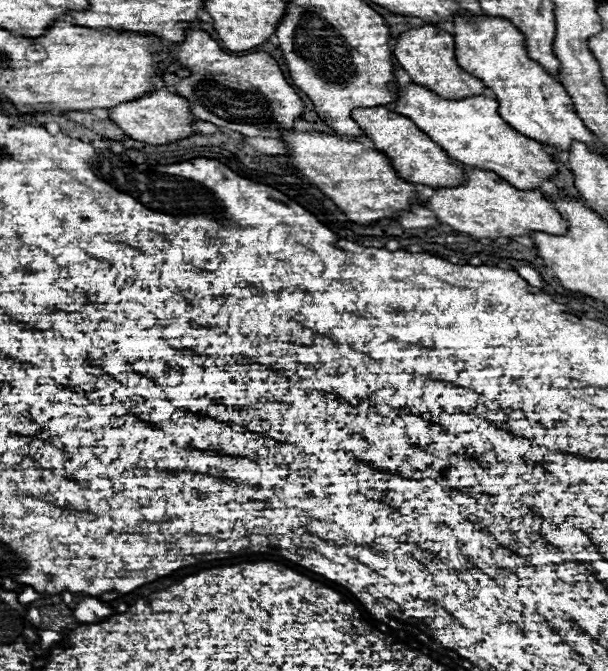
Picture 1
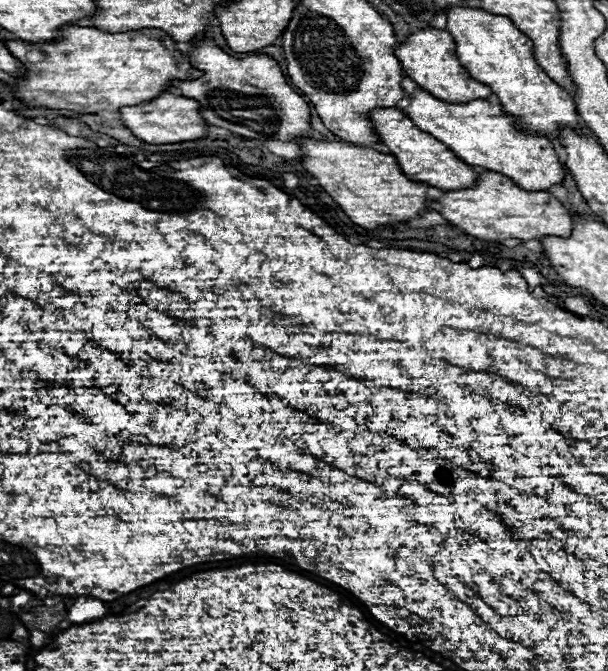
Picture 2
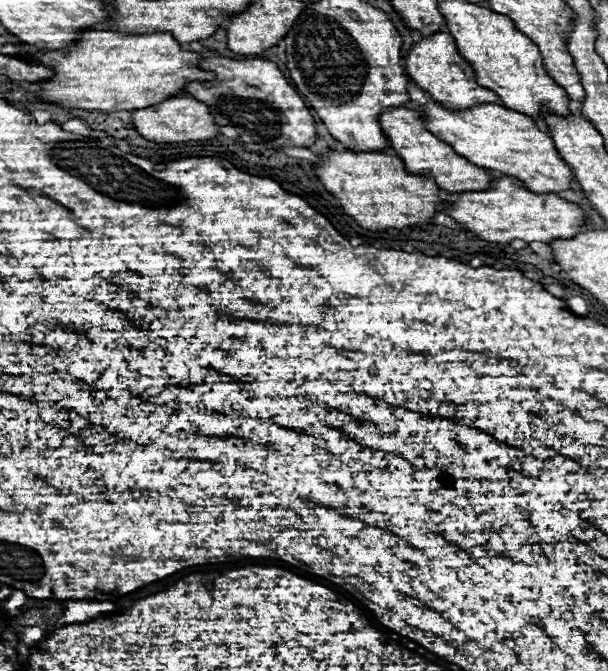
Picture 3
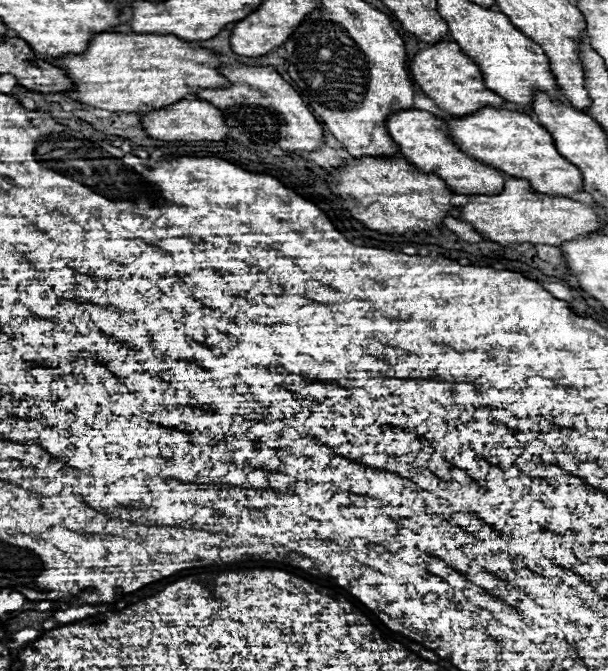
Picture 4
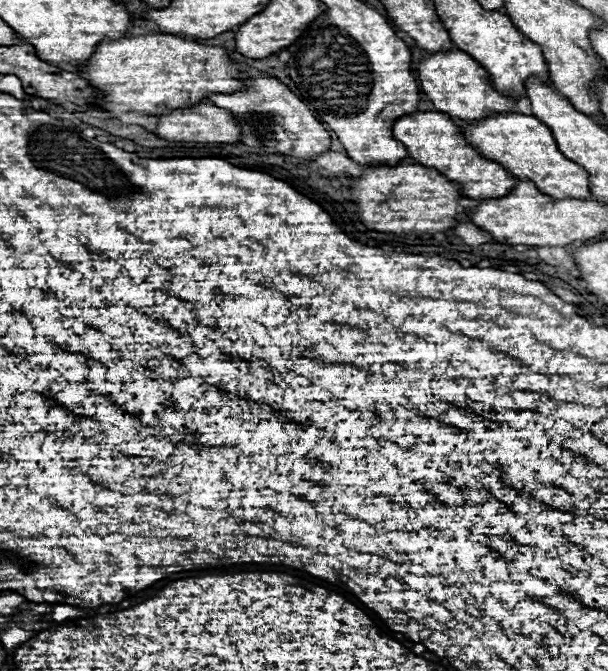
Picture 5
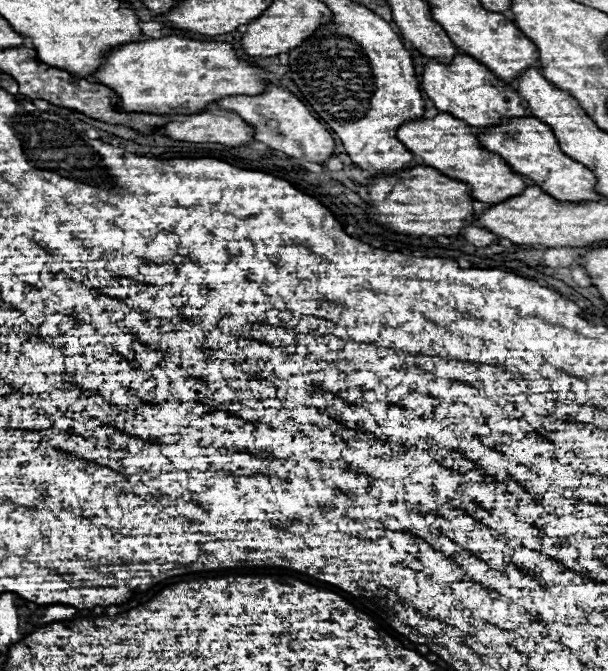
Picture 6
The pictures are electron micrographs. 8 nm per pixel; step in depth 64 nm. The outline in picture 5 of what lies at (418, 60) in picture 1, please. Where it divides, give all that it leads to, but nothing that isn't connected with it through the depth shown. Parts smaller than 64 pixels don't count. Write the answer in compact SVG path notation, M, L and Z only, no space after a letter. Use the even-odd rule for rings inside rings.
M454 46L448 52L426 54L420 60L416 72L418 72L418 82L420 82L422 92L432 100L436 110L440 110L452 118L476 122L490 112L512 112L512 106L516 102L514 98L510 100L510 96L498 94L490 86L488 72L484 72L484 68L478 62L474 62L468 54L464 54L462 50L458 50Z

